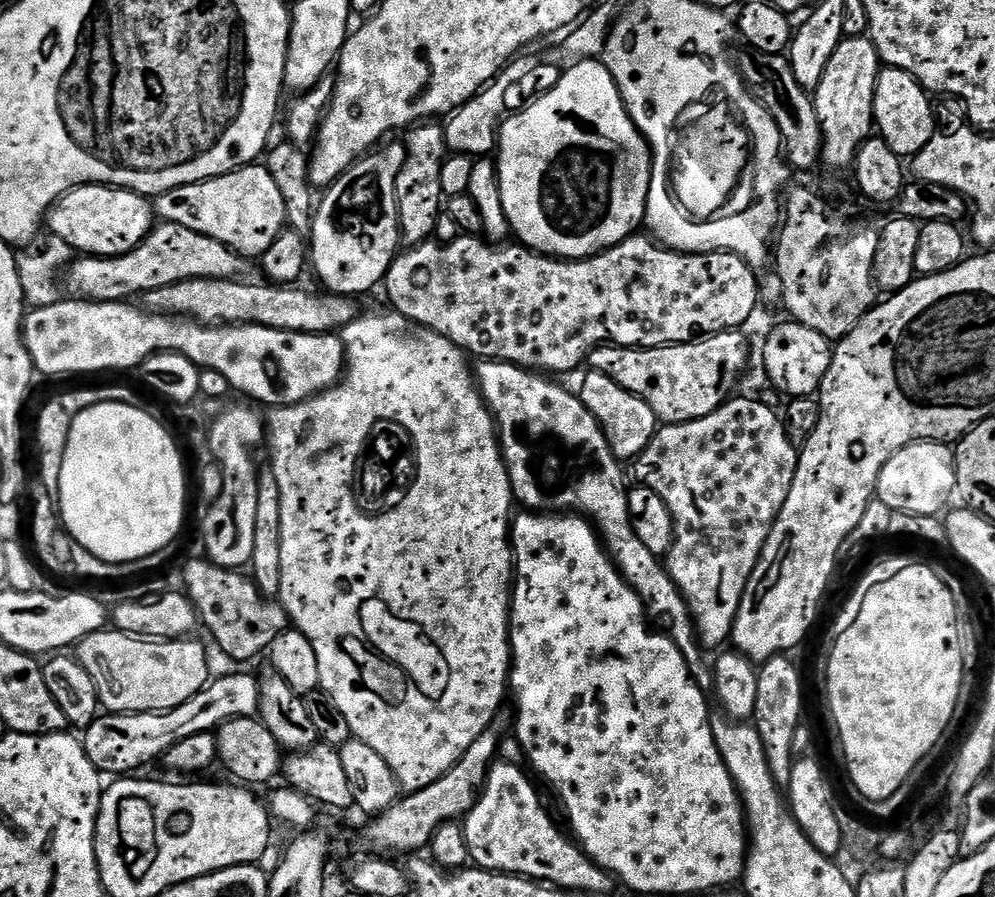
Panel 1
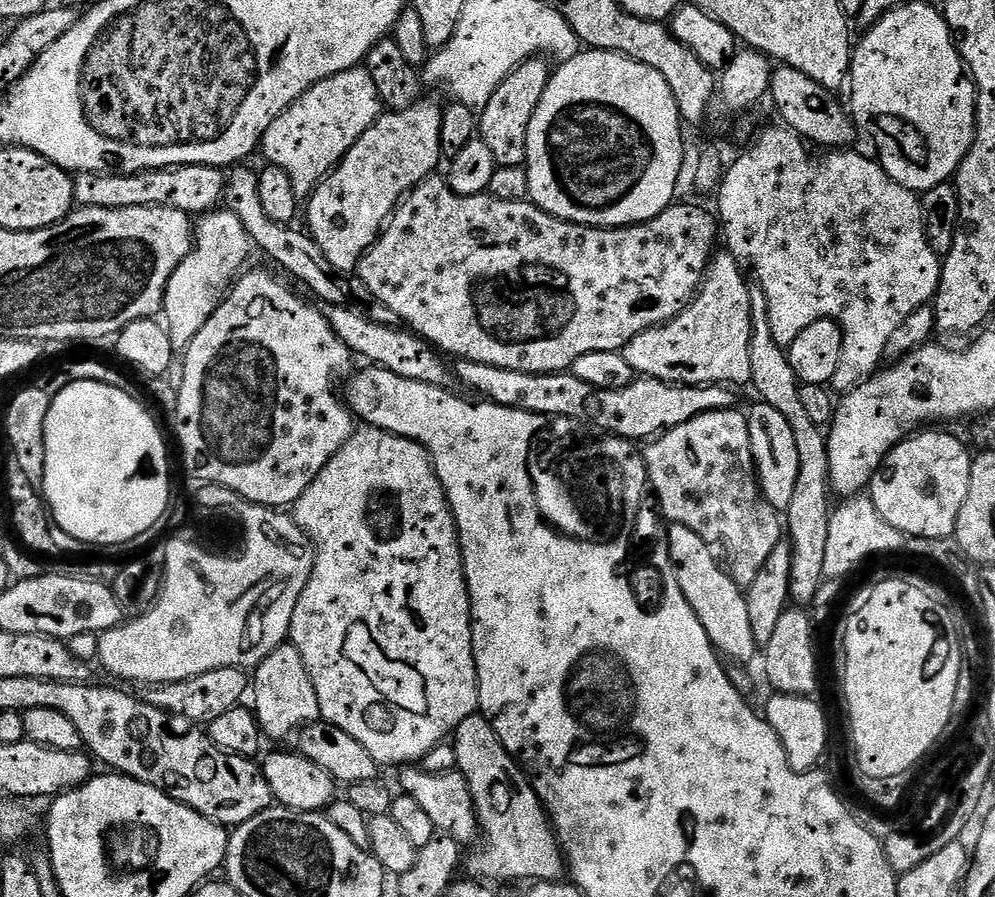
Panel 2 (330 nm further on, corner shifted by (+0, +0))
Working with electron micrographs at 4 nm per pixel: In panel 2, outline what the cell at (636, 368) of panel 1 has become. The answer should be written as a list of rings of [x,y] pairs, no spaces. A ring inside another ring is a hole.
[[[727,250],[713,255],[712,263],[708,266],[707,279],[700,285],[700,290],[692,303],[683,308],[673,320],[667,320],[665,324],[659,324],[656,328],[638,334],[622,349],[633,373],[637,377],[661,380],[666,384],[747,385],[752,379],[750,374],[752,315],[750,314],[750,280],[747,279],[749,280],[749,277],[745,269]]]

